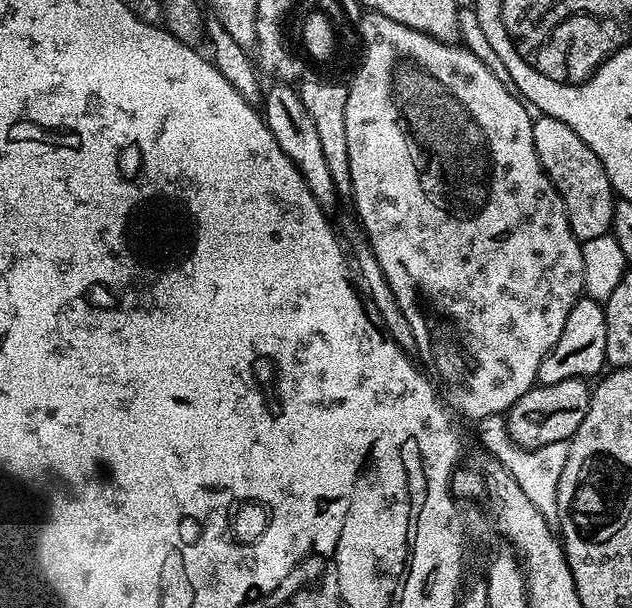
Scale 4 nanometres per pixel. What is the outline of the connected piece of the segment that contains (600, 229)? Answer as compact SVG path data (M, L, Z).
M543 115L534 120L532 143L536 145L540 166L546 171L564 202L568 226L572 226L575 238L581 242L607 235L612 229L616 193L600 158L592 154L592 146L588 146L588 142L584 142L584 138L580 138L580 134L572 130L572 126L560 122L560 118Z

